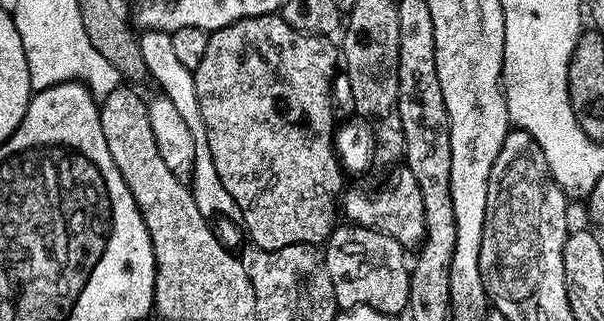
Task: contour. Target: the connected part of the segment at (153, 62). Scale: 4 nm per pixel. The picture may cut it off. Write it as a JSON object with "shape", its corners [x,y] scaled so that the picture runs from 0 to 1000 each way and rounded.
{"shape":[[[238,97],[230,112],[230,140],[233,143],[233,181],[240,181],[245,240],[252,252],[257,246],[270,271],[265,274],[268,296],[276,299],[280,318],[286,318],[286,330],[293,330],[293,346],[300,352],[306,393],[313,393],[313,405],[320,417],[323,502],[320,505],[320,530],[316,533],[316,558],[313,564],[318,601],[329,617],[336,617],[341,598],[368,601],[369,570],[359,555],[359,517],[353,517],[353,492],[346,480],[339,380],[333,368],[333,330],[326,318],[326,268],[323,265],[321,221],[308,212],[293,184],[286,156],[286,118],[280,100]]]}

